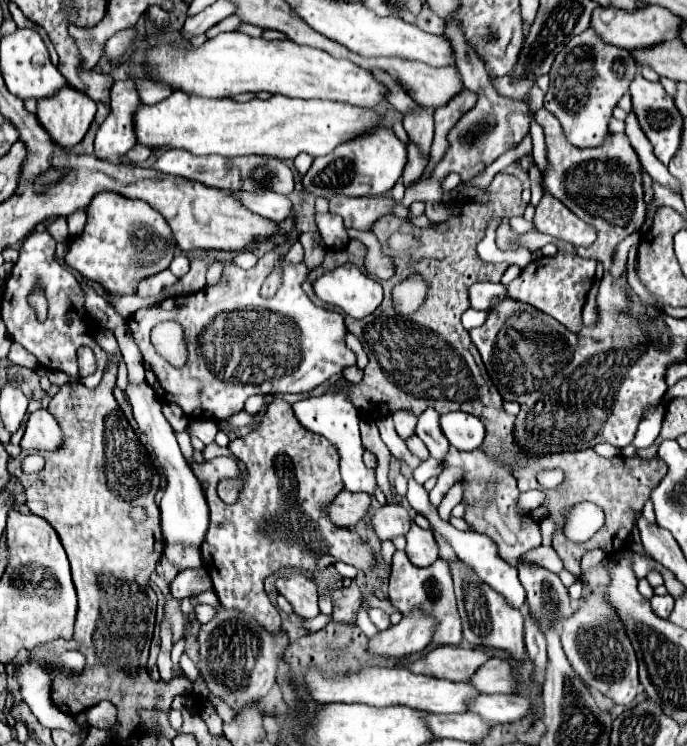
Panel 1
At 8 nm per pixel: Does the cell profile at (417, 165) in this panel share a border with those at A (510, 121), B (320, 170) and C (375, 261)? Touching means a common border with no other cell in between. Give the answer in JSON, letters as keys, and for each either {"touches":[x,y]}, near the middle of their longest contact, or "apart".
{"A":{"touches":[415,183]},"B":{"touches":[405,161]},"C":"apart"}

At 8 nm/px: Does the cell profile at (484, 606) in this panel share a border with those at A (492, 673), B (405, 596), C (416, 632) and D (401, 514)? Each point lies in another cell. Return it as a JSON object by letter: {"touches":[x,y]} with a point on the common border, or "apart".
{"A":{"touches":[511,659]},"B":{"touches":[456,602]},"C":"apart","D":"apart"}

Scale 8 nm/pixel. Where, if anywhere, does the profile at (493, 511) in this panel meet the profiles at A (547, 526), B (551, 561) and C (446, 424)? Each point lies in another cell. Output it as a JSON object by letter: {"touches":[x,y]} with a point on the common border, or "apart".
{"A":{"touches":[540,531]},"B":{"touches":[528,550]},"C":{"touches":[464,451]}}

